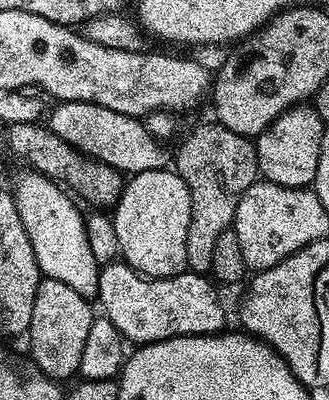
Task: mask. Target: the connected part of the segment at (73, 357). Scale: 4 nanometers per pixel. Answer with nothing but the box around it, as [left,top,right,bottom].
[25,279,96,382]

